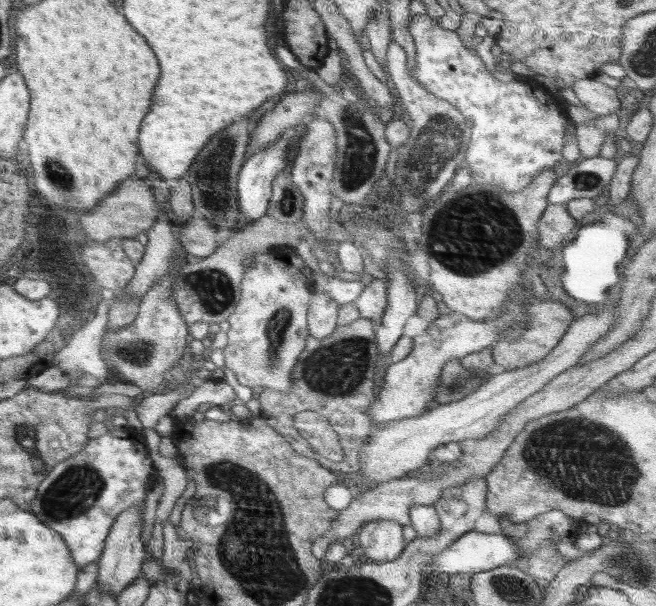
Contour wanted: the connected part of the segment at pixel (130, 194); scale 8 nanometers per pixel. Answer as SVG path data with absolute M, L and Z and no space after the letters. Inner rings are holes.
M139 178L126 179L120 183L117 191L108 195L104 200L89 212L81 214L80 228L88 240L106 242L109 239L117 241L124 238L136 238L140 233L148 233L152 224L156 221L158 206L152 194L152 187L148 182Z

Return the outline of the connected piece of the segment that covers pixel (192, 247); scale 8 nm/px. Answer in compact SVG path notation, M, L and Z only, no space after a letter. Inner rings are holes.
M198 217L192 218L176 233L176 237L191 259L204 259L212 255L221 242L216 238L214 226Z

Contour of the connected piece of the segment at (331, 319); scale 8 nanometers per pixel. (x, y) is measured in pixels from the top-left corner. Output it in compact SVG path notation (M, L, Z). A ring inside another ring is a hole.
M315 291L310 301L307 314L307 329L309 336L318 340L330 337L338 324L339 305L330 295L322 291Z

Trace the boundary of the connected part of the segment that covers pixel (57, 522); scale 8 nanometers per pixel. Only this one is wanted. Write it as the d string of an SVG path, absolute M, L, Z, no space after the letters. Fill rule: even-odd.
M128 427L113 428L100 437L89 439L82 450L70 458L59 462L50 471L50 474L38 485L38 494L32 502L30 512L38 516L44 526L63 536L73 561L81 567L91 564L101 557L104 542L118 515L134 505L144 505L146 493L154 486L153 482L158 477L157 468L147 447L147 442L142 438L142 433L133 431Z

